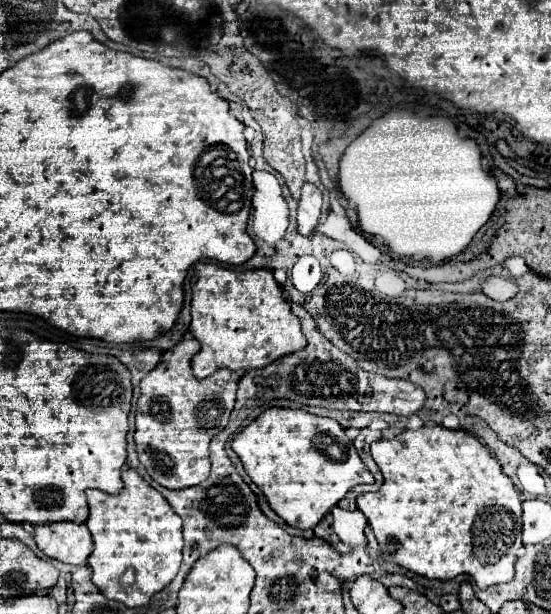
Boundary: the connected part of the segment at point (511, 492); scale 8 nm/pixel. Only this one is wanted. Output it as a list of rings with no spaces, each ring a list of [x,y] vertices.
[[[421,426],[419,430],[403,430],[393,440],[373,442],[371,444],[371,454],[373,454],[373,460],[375,460],[375,464],[379,466],[379,470],[385,478],[385,484],[377,492],[359,494],[357,496],[357,508],[369,520],[369,526],[371,526],[371,530],[373,530],[377,542],[379,542],[381,556],[387,562],[399,564],[399,566],[403,566],[403,568],[407,568],[415,574],[421,574],[429,580],[451,580],[459,574],[471,574],[479,588],[489,588],[493,584],[503,584],[503,582],[509,582],[515,576],[513,566],[515,566],[515,560],[517,560],[517,550],[521,548],[521,500],[519,500],[519,492],[515,490],[511,478],[503,474],[495,456],[473,434],[467,434],[463,430],[449,430],[449,428],[443,428],[443,426]]]

